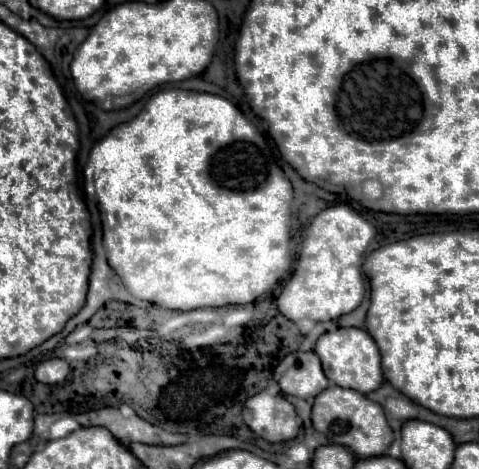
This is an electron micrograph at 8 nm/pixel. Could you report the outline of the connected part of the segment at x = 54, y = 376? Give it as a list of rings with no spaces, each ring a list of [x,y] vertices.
[[[61,358],[45,360],[35,370],[35,378],[43,384],[61,384],[67,376],[69,376],[69,364]]]

